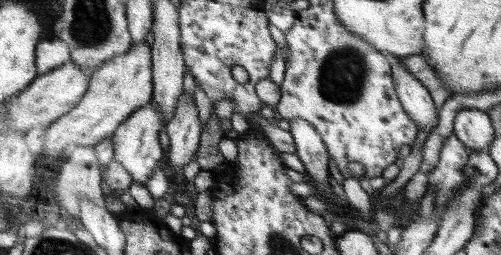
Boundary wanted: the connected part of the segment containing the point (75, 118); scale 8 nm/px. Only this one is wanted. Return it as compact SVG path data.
M144 40L144 42L133 44L125 54L120 54L120 56L112 58L112 60L107 60L100 66L100 69L91 74L91 84L88 86L88 92L84 94L83 100L75 108L71 109L68 114L57 118L57 121L54 121L51 127L47 128L43 148L37 154L37 162L47 164L55 162L67 146L72 147L72 143L75 143L76 147L95 147L101 141L109 139L115 133L115 130L121 126L121 122L127 121L136 110L141 109L150 100L152 100L152 50Z

